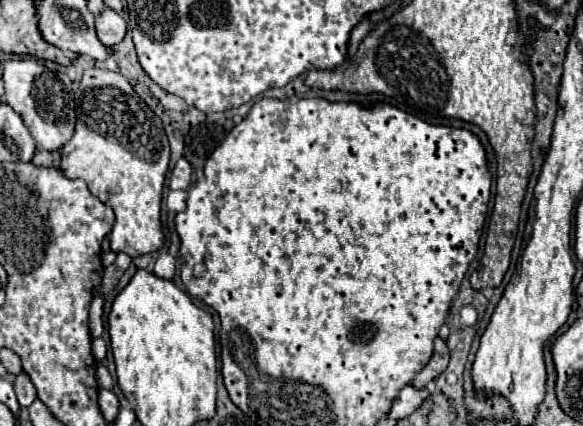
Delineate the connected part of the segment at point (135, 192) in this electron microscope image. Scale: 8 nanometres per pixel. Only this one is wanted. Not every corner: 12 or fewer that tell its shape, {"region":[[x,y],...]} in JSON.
{"region":[[87,69],[61,171],[159,251],[169,141],[121,73]]}

